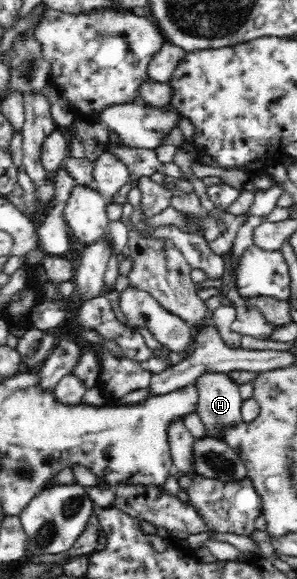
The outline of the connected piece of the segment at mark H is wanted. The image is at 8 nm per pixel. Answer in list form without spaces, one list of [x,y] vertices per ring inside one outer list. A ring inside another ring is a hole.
[[[205,372],[196,379],[199,401],[196,413],[201,417],[207,435],[203,439],[226,439],[227,431],[243,423],[238,383],[228,373]]]

